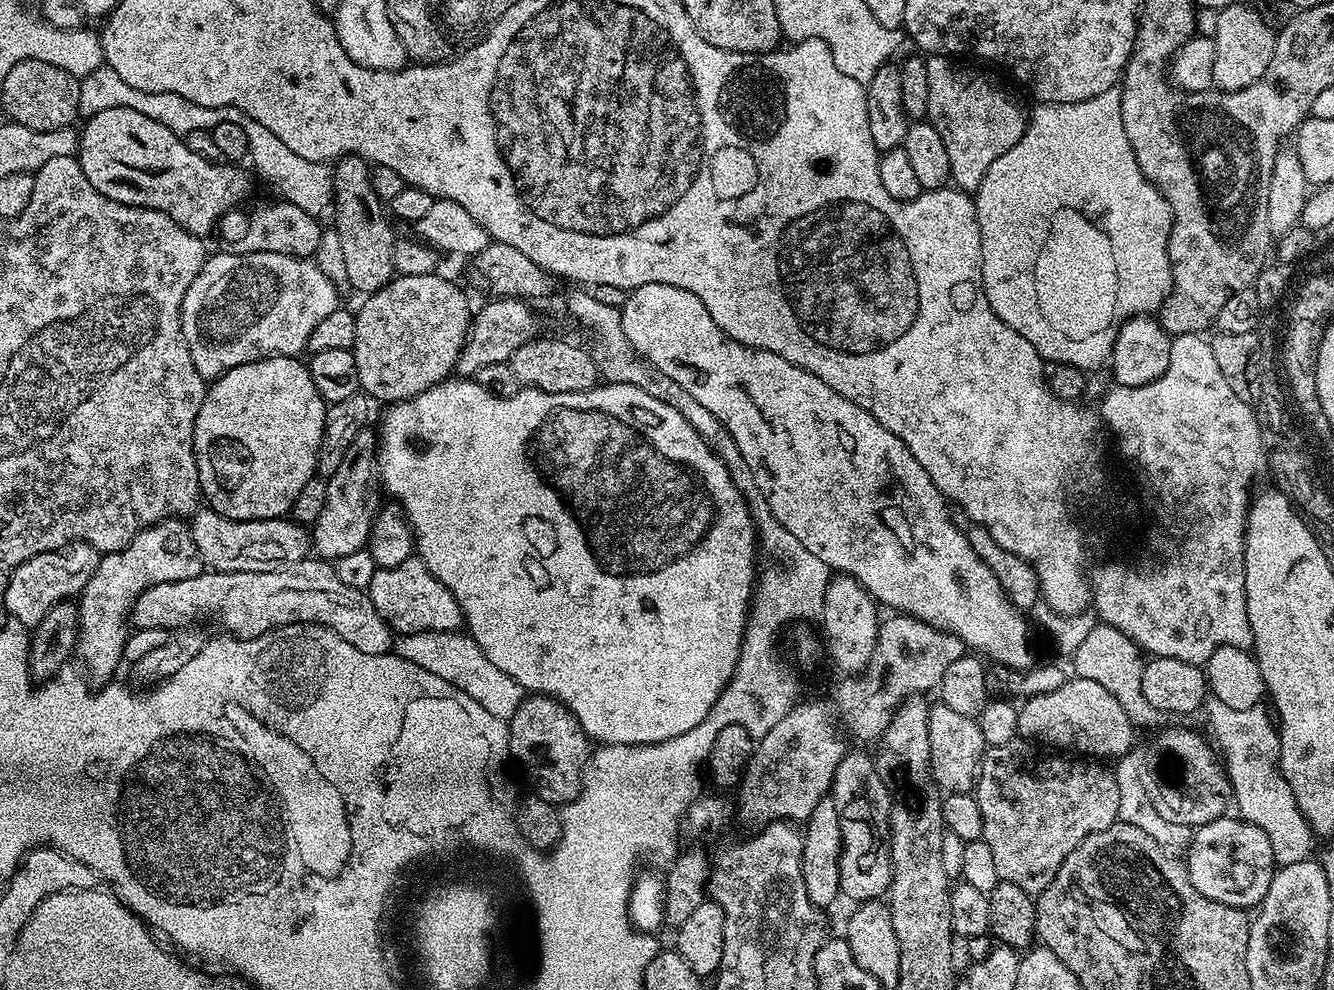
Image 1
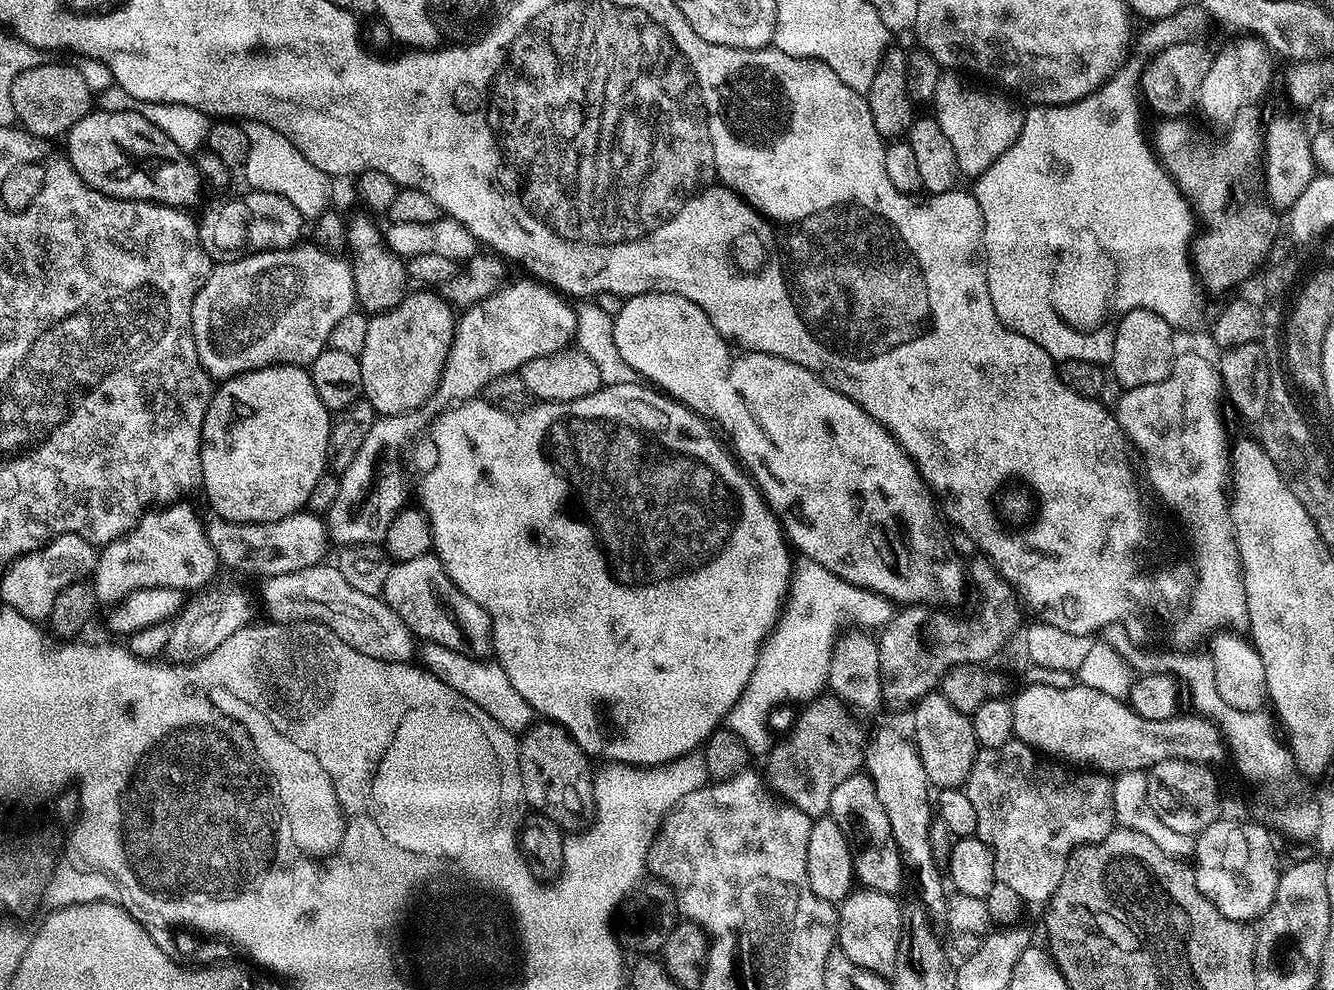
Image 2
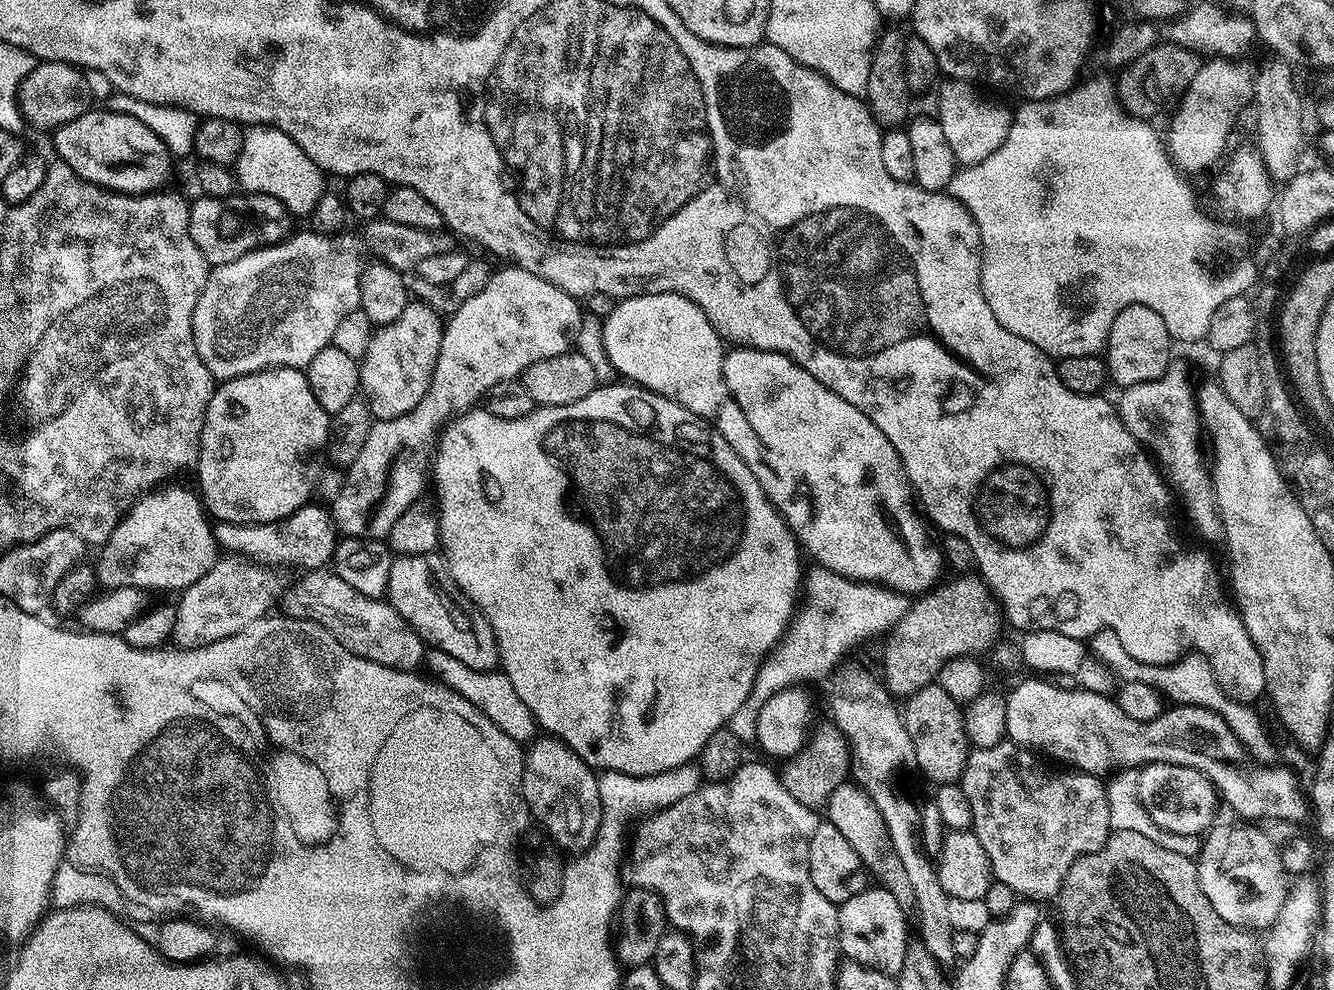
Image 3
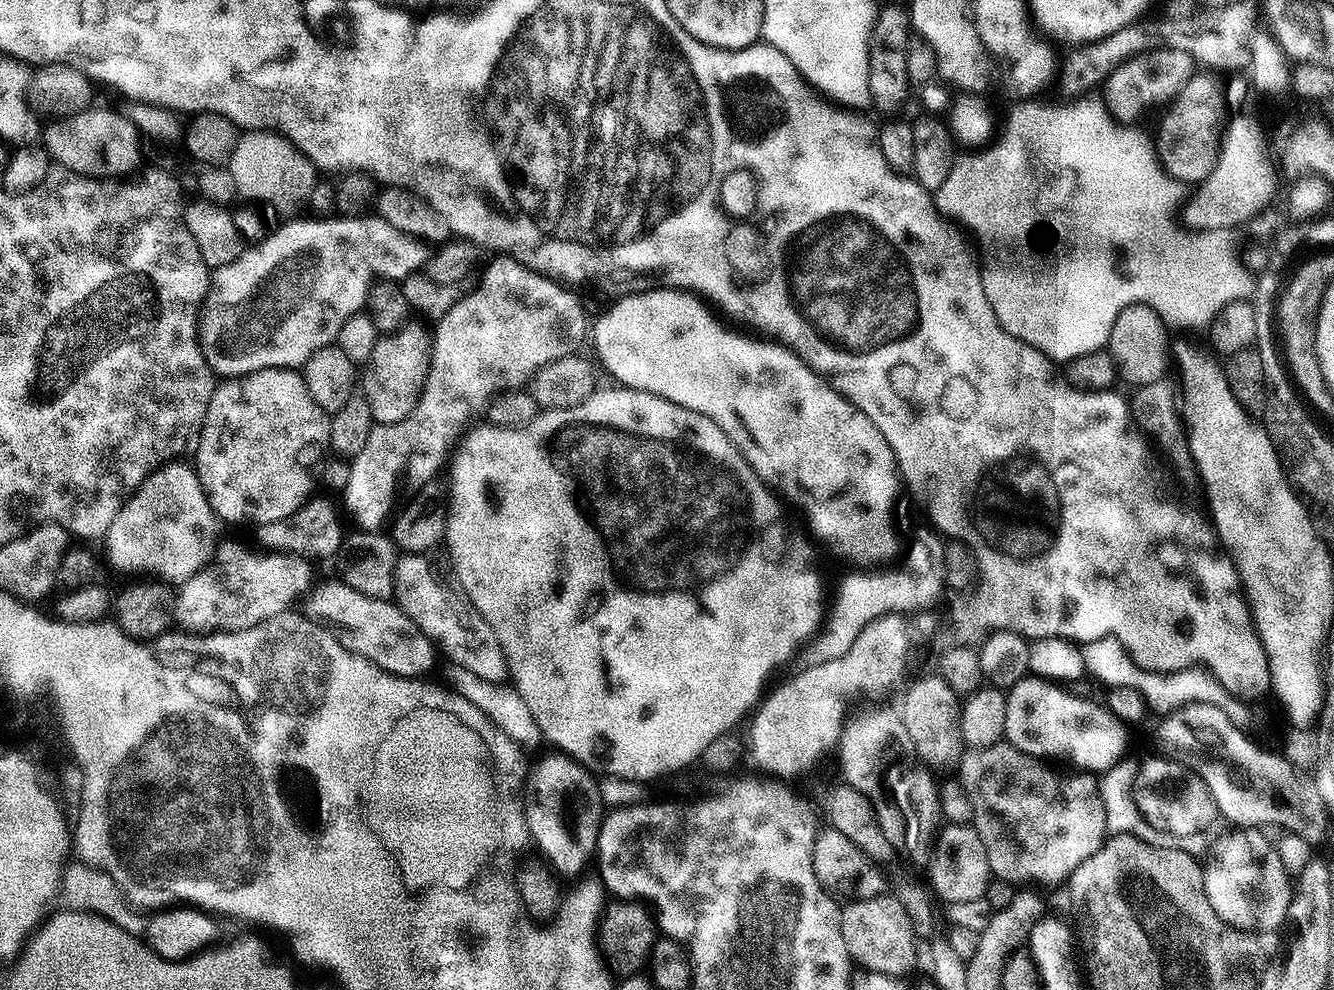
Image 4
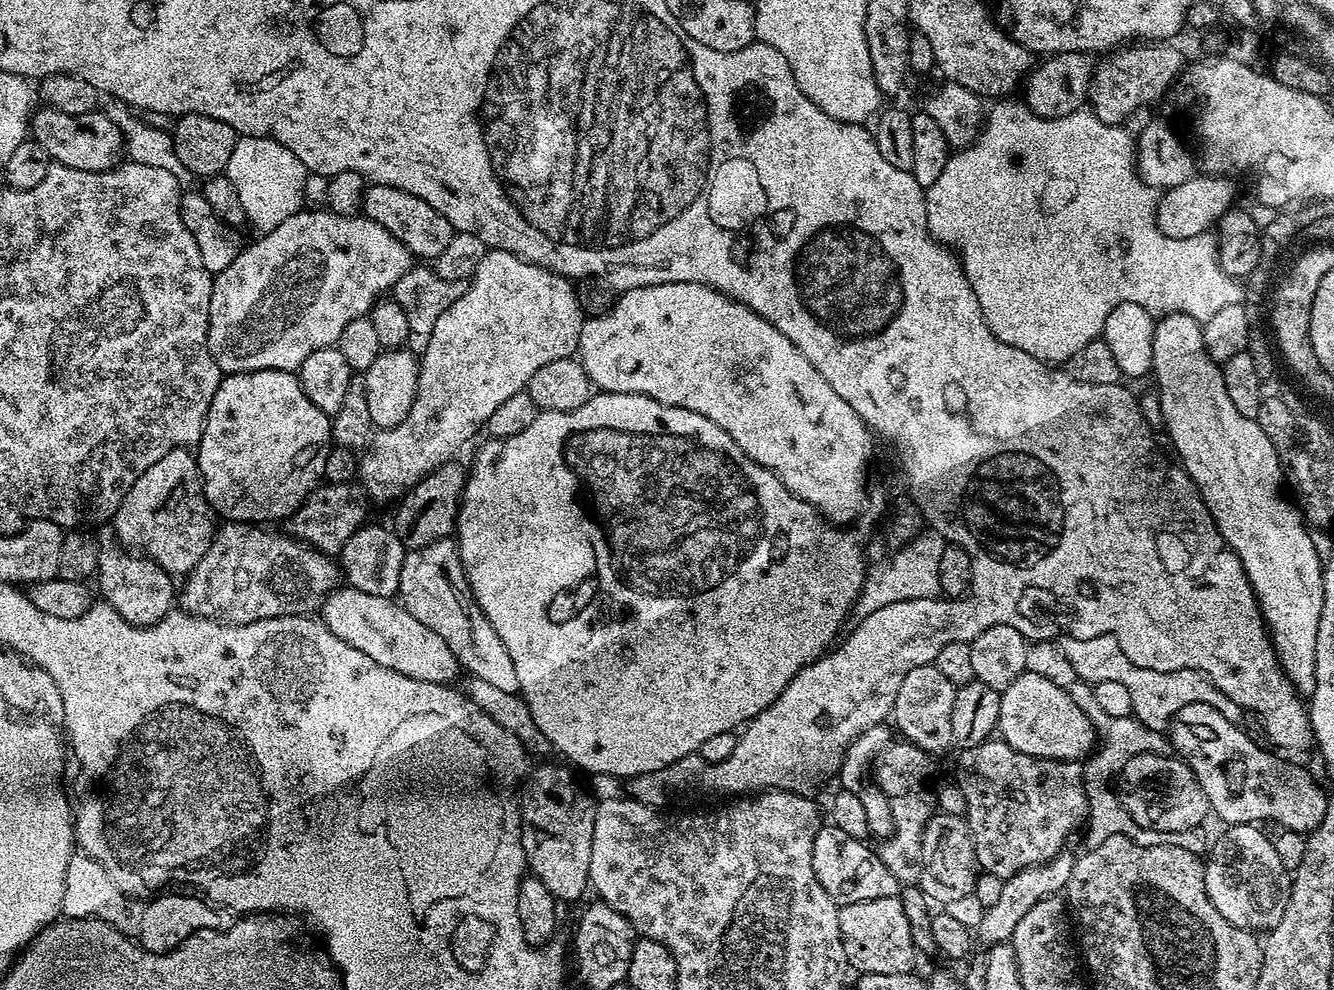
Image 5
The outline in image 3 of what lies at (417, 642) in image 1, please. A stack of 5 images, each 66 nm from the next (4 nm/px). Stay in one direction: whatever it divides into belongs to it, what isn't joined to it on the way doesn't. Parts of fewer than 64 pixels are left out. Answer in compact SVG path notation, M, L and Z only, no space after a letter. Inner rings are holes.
M432 648L426 656L426 668L435 679L448 687L449 692L462 694L466 702L470 702L472 707L477 708L487 719L489 724L501 737L509 736L512 740L517 740L521 746L527 745L529 741L537 735L538 725L532 716L532 711L518 698L518 693L514 691L514 686L510 678L503 670L474 670L466 666L466 662L458 662L458 658L446 654L442 650Z

